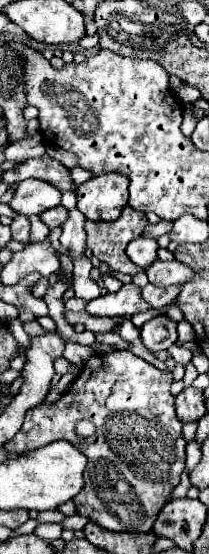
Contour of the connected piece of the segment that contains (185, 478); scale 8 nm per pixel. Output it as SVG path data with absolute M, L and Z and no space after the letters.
M183 471L183 473L181 473L181 483L173 489L171 497L173 497L173 499L177 499L177 497L185 497L187 491L189 491L189 487L191 487L191 483L189 483L189 471Z

